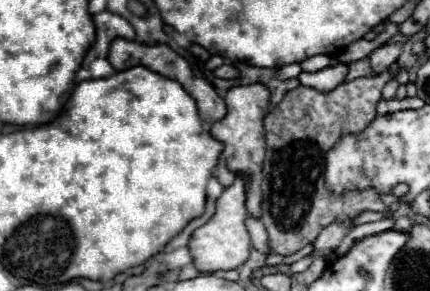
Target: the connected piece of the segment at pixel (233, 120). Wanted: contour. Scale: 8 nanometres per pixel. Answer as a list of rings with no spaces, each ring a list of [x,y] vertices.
[[[262,83],[232,87],[226,95],[226,109],[228,109],[226,117],[222,121],[216,121],[210,129],[210,135],[224,145],[226,167],[244,179],[246,209],[254,217],[260,217],[260,199],[262,199],[260,183],[262,183],[262,161],[264,161],[262,119],[268,113],[268,103],[270,103],[270,91]]]

